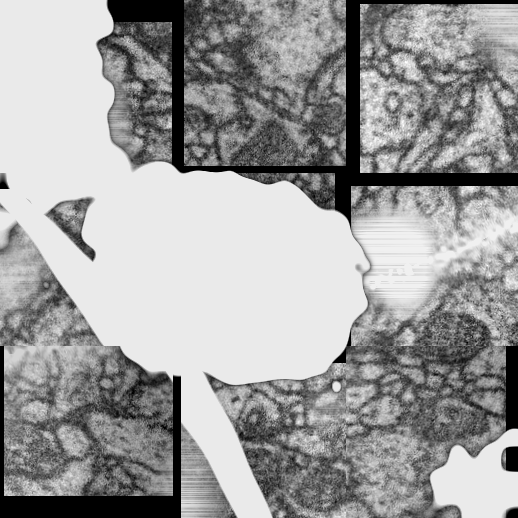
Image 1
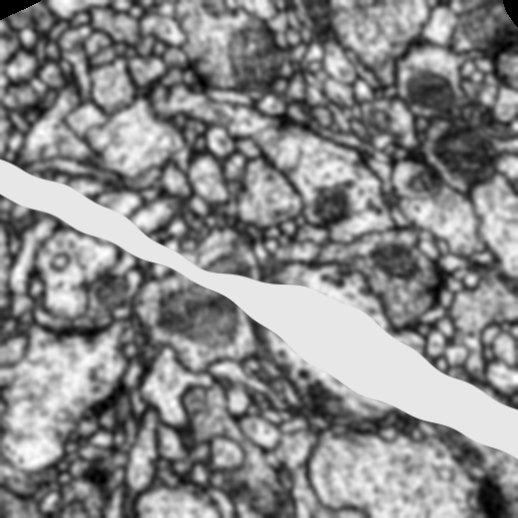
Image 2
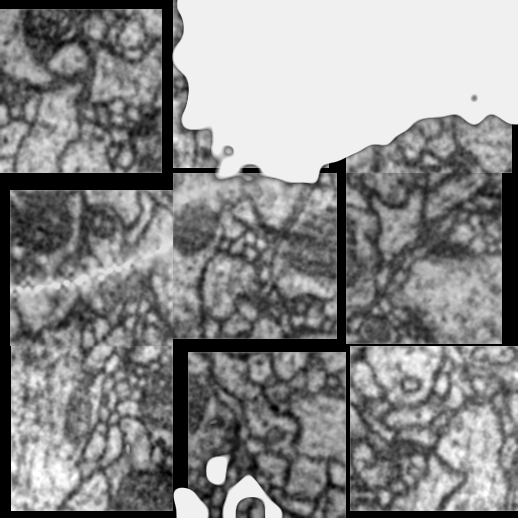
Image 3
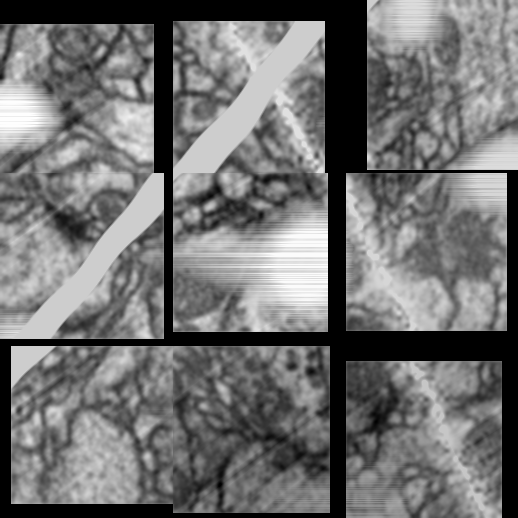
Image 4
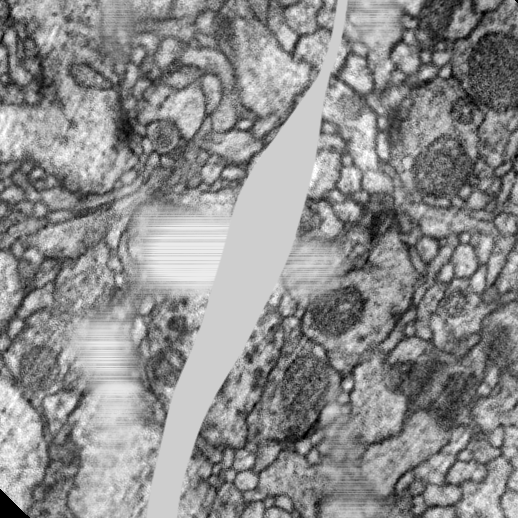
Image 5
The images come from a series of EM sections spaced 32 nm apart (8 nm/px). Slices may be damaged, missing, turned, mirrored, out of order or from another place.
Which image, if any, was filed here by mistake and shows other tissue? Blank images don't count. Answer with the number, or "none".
none

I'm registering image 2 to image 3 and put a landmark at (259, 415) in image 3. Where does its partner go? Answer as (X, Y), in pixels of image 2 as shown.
(190, 103)

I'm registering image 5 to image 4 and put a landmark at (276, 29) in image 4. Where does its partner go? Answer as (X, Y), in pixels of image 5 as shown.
(462, 109)

